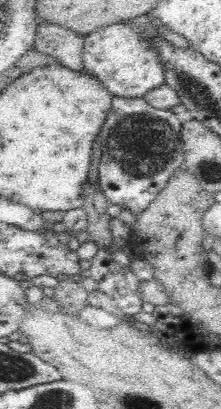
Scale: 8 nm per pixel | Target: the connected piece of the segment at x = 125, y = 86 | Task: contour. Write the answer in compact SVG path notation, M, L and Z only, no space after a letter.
M140 18L132 21L122 21L106 27L96 29L84 37L82 49L83 68L90 75L96 77L115 97L136 98L143 97L150 90L162 86L165 82L162 59L156 47L148 45L149 38L160 36L156 18L144 18L144 24L138 24Z

